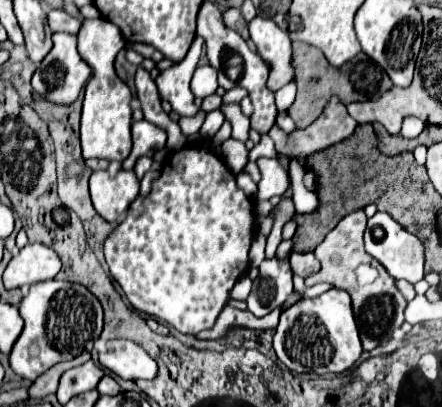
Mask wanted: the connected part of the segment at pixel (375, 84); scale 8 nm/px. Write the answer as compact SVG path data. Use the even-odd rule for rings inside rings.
M292 42L292 66L296 72L296 100L294 104L288 108L288 116L298 124L298 128L308 126L310 122L314 122L322 110L322 106L328 102L328 98L332 94L336 94L342 104L348 102L358 102L358 100L368 100L368 98L376 98L380 94L380 82L386 76L384 70L374 64L364 52L360 52L354 60L348 60L342 66L332 66L328 64L328 60L324 58L324 54L306 42Z

